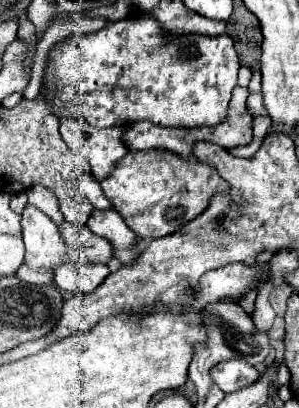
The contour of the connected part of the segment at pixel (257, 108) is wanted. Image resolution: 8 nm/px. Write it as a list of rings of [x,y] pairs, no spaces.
[[[249,95],[249,99],[247,99],[247,107],[249,107],[249,113],[255,115],[255,117],[259,117],[259,115],[269,117],[267,111],[263,111],[263,97],[261,97],[261,95]]]

